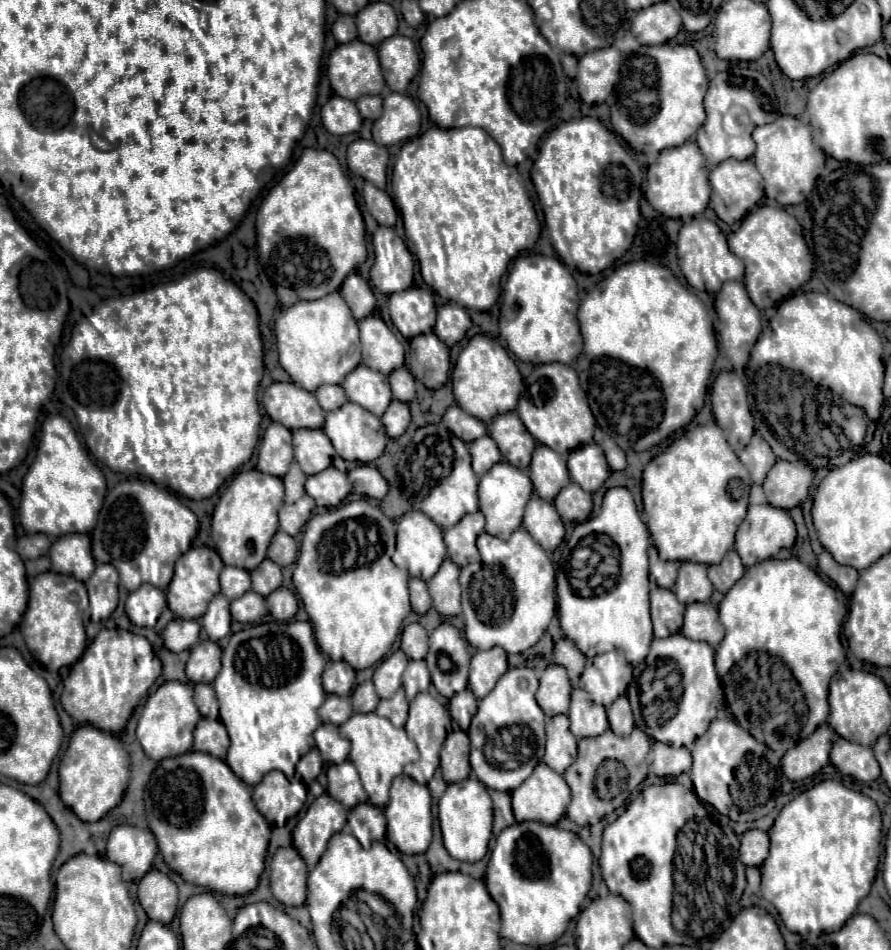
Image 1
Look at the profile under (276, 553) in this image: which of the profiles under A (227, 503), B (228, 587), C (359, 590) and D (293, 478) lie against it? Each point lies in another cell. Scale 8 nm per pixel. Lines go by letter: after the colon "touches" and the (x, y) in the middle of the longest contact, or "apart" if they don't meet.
A: touches (269, 543)
B: apart
C: touches (297, 550)
D: apart

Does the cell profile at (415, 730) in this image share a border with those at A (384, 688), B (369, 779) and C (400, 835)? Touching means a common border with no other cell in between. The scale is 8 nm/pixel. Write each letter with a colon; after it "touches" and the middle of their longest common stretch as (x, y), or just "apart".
A: apart
B: touches (416, 748)
C: touches (413, 778)

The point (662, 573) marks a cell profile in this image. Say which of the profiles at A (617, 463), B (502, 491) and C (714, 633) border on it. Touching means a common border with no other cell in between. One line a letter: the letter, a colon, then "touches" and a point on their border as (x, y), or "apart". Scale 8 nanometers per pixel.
A: apart
B: apart
C: apart

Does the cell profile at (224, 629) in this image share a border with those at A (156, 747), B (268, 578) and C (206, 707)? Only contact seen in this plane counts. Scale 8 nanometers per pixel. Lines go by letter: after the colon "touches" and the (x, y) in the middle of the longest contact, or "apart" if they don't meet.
A: apart
B: apart
C: apart

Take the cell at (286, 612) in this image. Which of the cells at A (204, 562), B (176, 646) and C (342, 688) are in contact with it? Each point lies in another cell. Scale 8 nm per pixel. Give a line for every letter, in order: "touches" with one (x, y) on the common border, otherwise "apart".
A: apart
B: apart
C: apart

